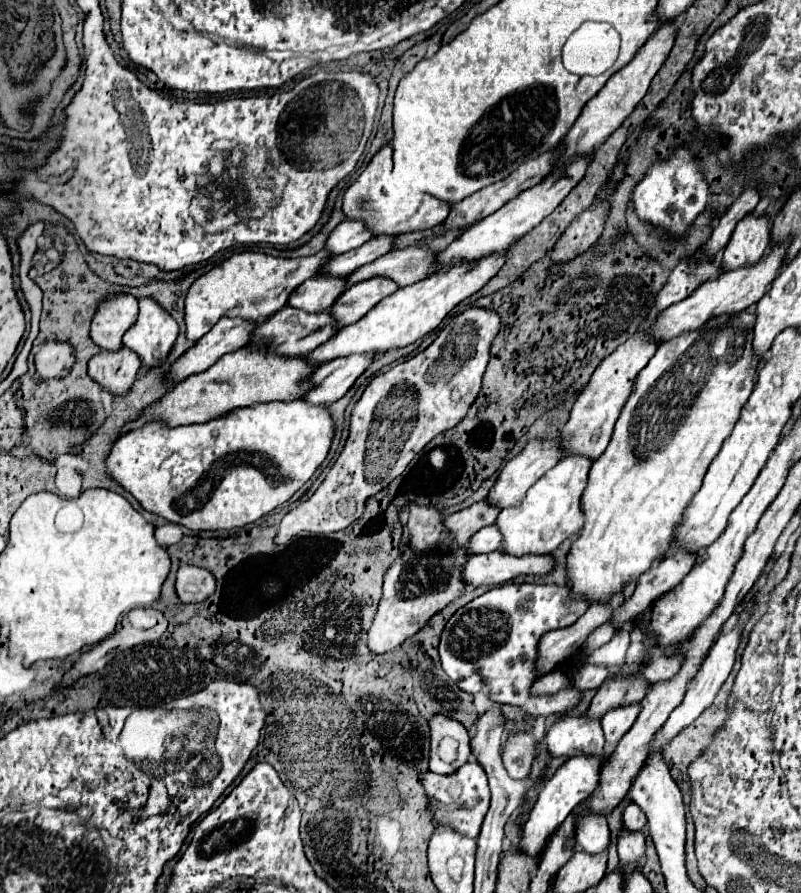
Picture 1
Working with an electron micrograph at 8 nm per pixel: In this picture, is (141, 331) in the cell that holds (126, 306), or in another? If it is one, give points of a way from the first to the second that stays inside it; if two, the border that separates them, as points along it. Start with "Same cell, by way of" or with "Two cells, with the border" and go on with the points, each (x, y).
Two cells, with the border (123, 347), (124, 334), (126, 334), (126, 332), (130, 330), (130, 328), (134, 326), (134, 324), (137, 322), (139, 314), (139, 301)

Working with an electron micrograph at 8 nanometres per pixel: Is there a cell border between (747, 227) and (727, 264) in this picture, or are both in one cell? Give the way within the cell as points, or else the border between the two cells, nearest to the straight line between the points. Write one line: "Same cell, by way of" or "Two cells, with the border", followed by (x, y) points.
Same cell, by way of (741, 239), (741, 260)

